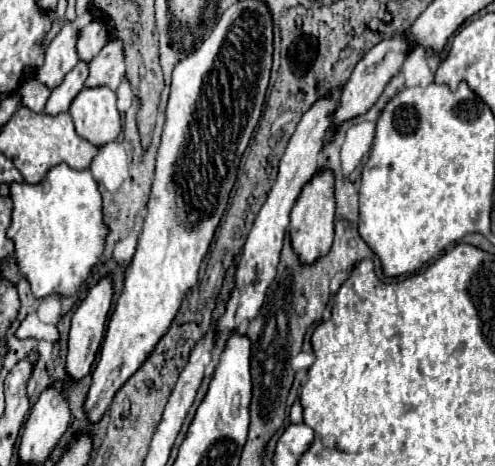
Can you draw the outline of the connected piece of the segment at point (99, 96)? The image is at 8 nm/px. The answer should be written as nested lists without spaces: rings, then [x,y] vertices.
[[[105,86],[83,88],[69,108],[77,134],[95,146],[113,142],[121,132],[121,116],[115,102],[115,92]]]

